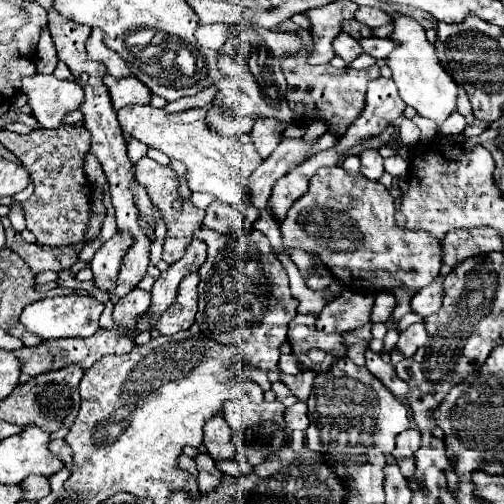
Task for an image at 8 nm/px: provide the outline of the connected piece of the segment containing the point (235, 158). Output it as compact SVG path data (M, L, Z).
M129 105L119 113L121 129L145 143L147 147L161 149L165 155L185 163L189 171L189 189L211 193L221 203L241 203L251 205L249 193L249 175L254 162L259 161L259 153L253 145L249 133L239 137L221 137L215 129L209 127L205 119L205 109L189 109L181 113L165 113L151 105Z

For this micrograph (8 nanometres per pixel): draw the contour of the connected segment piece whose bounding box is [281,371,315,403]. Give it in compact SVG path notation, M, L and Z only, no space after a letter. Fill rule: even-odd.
M305 371L301 375L281 375L281 381L291 389L291 393L297 397L297 401L305 403L311 391L311 383L313 383L315 373L313 371Z

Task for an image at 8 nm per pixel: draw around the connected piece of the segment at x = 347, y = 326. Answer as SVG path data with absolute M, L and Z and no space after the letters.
M343 291L317 317L317 329L325 333L347 333L371 323L375 295L367 291Z

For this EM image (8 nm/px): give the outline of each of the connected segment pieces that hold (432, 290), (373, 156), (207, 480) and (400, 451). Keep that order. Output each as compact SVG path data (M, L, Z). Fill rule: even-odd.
M431 283L423 287L411 299L411 311L419 313L419 317L423 319L437 313L439 307L441 307L441 283Z
M365 149L357 157L361 159L361 175L367 179L379 179L383 175L383 157L377 149Z
M197 455L195 457L195 463L197 463L197 469L199 469L199 475L197 475L197 483L199 483L199 491L203 495L211 493L213 489L217 489L217 485L221 483L223 479L223 473L217 469L215 461L209 457L209 455Z
M405 429L397 435L397 447L393 451L393 457L413 457L413 453L421 445L421 433L417 429Z

